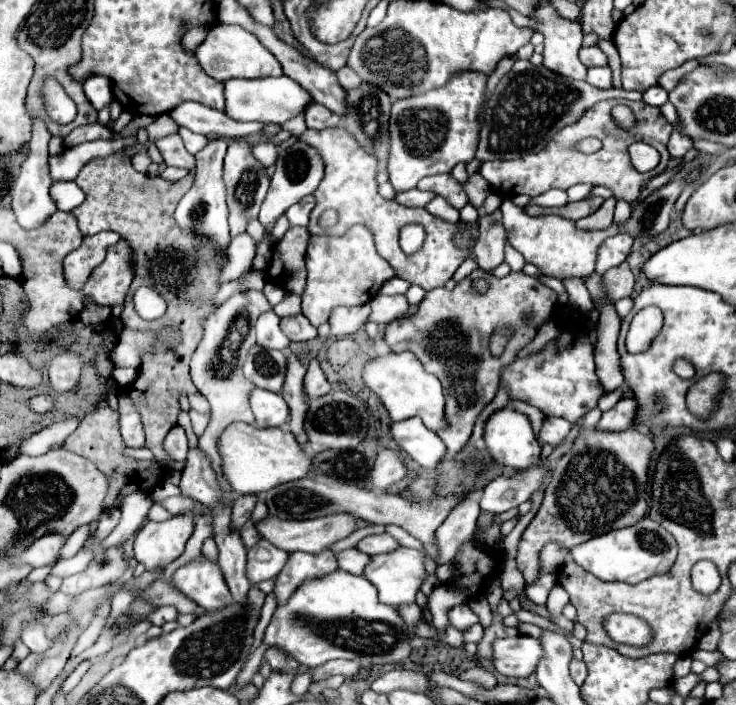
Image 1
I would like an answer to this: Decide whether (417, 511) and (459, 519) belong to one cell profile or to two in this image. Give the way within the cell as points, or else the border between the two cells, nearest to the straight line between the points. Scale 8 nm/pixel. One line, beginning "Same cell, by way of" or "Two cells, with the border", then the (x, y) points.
Two cells, with the border (436, 561), (435, 531), (446, 520), (448, 514), (452, 513), (452, 510), (455, 510), (460, 504), (464, 503), (467, 495)

